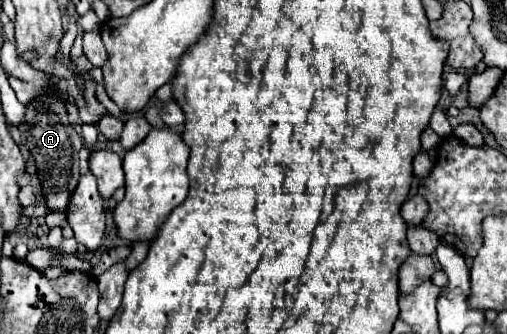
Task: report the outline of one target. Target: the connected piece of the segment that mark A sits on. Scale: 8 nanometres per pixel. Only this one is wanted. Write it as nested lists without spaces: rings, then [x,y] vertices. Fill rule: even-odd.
[[[40,98],[38,102],[32,102],[32,106],[26,108],[26,118],[30,118],[30,136],[26,136],[26,144],[36,160],[38,174],[42,180],[44,196],[48,200],[50,210],[64,212],[70,194],[74,192],[78,184],[78,152],[82,148],[80,134],[70,126],[68,114],[56,98]]]

